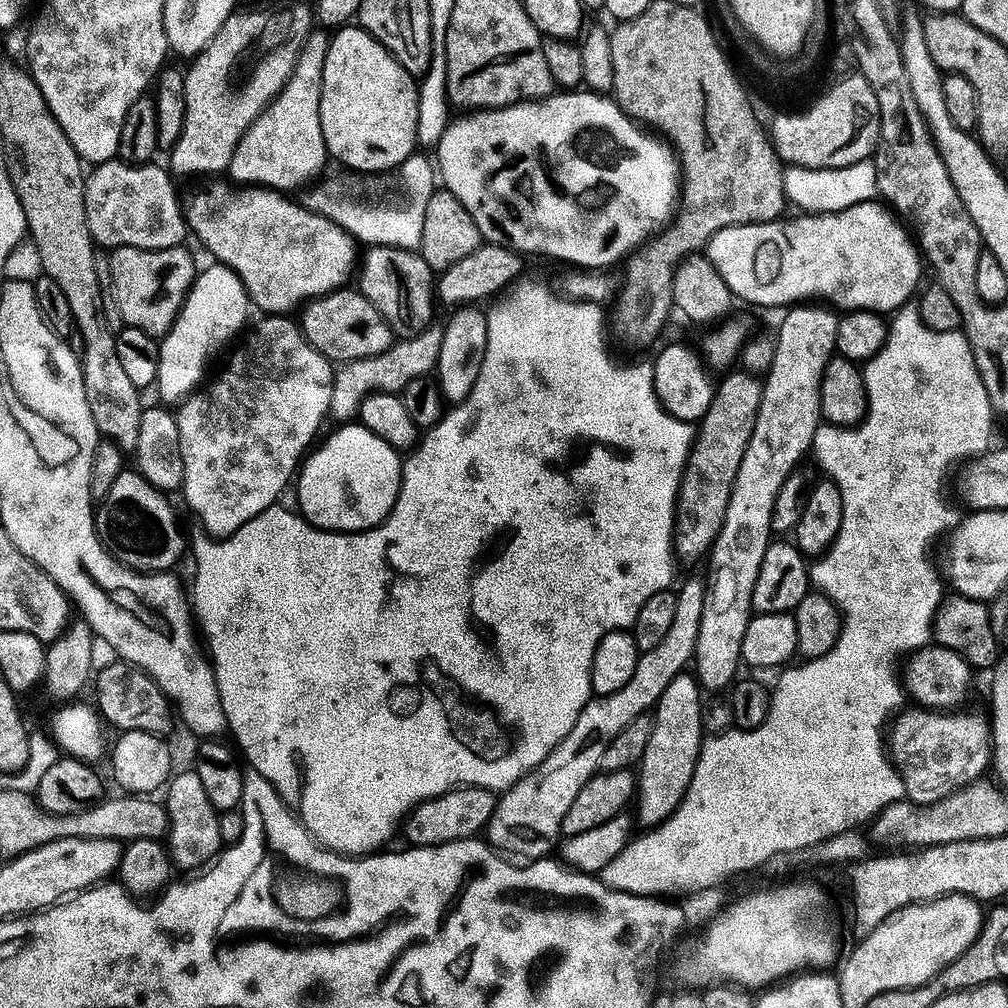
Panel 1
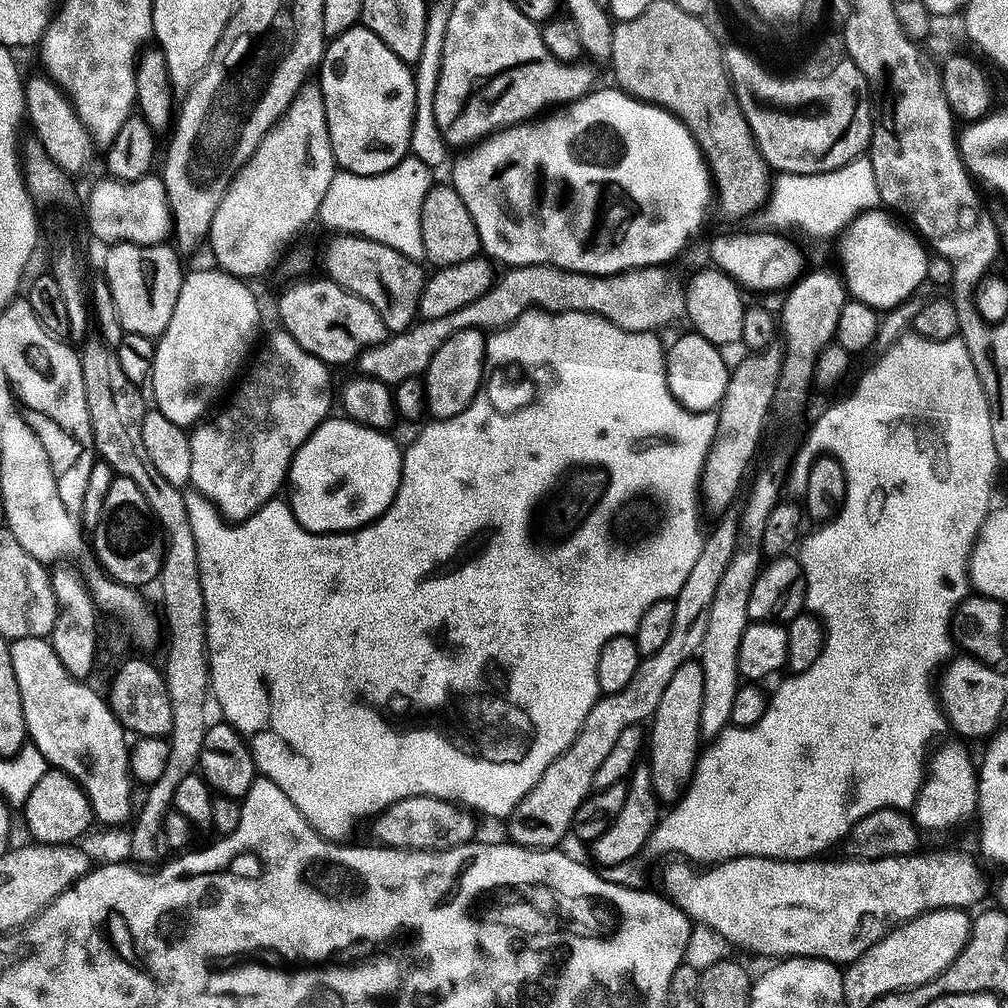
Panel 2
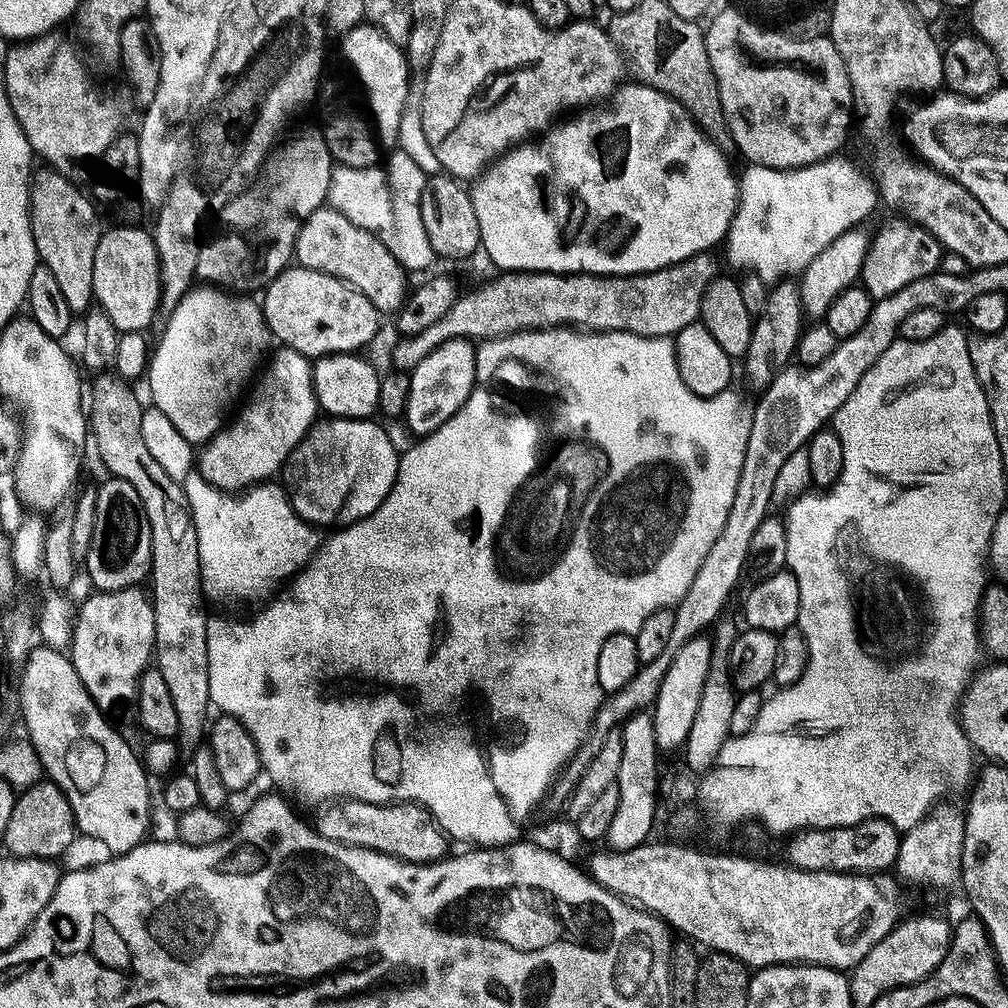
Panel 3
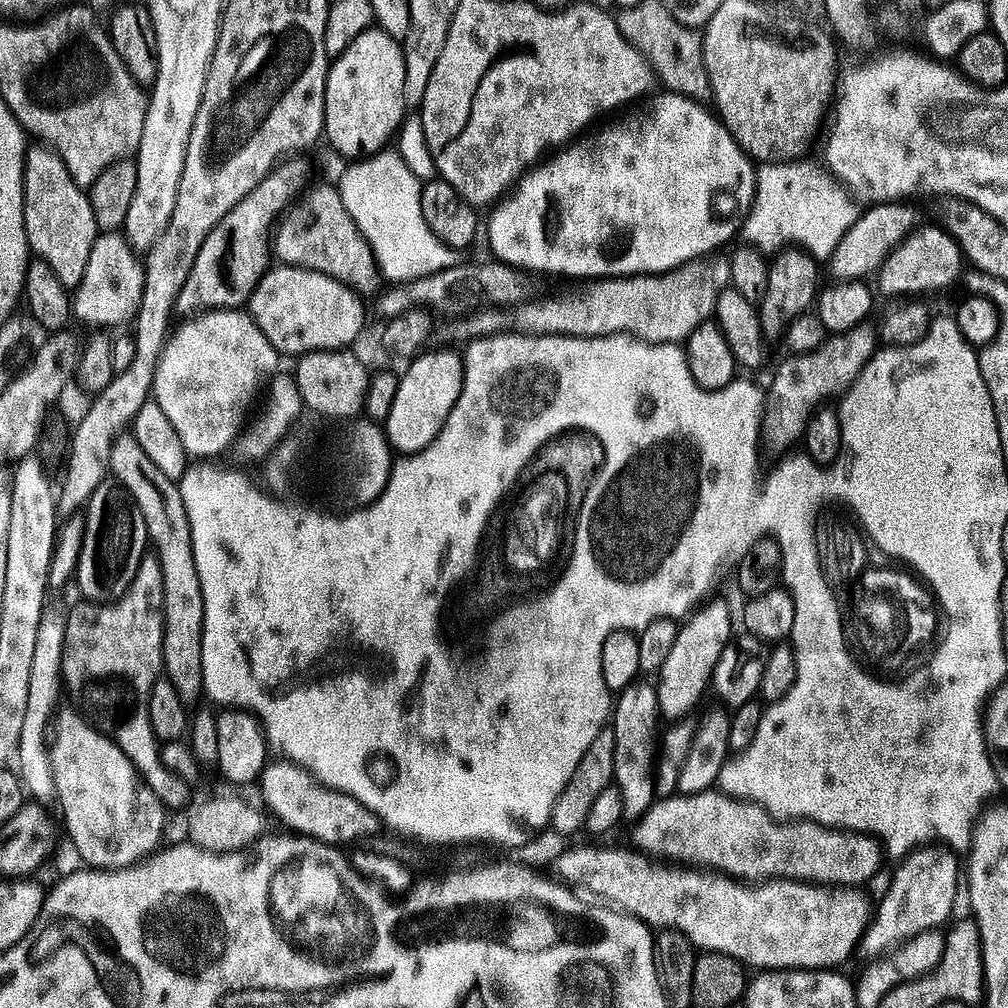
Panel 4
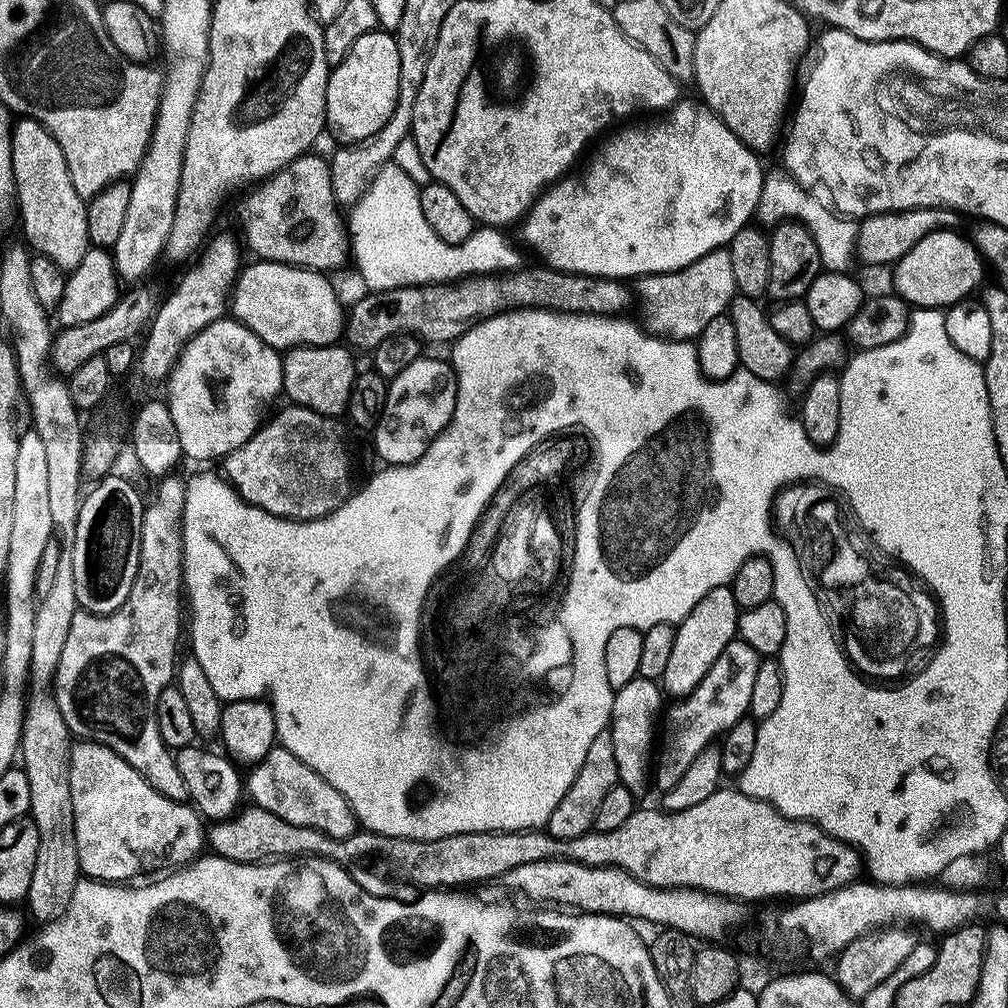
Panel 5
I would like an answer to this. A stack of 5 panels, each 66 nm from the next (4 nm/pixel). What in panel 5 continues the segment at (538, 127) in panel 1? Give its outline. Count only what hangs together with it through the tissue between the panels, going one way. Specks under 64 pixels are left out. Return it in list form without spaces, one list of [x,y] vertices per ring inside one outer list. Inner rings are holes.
[[[681,102],[667,114],[653,119],[656,121],[646,125],[645,128],[621,127],[619,129],[621,132],[617,136],[609,135],[599,145],[601,148],[597,150],[596,157],[589,162],[588,169],[581,176],[569,175],[560,183],[552,185],[537,200],[536,205],[532,207],[531,212],[523,221],[522,229],[524,228],[525,242],[544,259],[541,261],[547,267],[555,268],[558,272],[574,272],[577,276],[604,276],[608,280],[625,282],[632,282],[632,279],[635,281],[637,278],[646,276],[661,276],[663,272],[682,270],[686,266],[698,262],[698,258],[706,258],[706,254],[716,252],[719,248],[728,248],[732,239],[743,228],[747,228],[753,223],[754,217],[760,211],[760,199],[766,179],[766,171],[764,172],[763,166],[760,165],[761,157],[751,148],[747,148],[703,103],[695,103]]]

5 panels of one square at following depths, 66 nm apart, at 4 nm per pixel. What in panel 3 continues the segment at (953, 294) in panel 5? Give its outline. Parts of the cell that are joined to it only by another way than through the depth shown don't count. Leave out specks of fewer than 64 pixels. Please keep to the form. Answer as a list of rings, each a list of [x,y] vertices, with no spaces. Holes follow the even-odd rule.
[[[911,222],[899,223],[888,224],[872,236],[872,249],[864,262],[862,284],[876,302],[898,294],[919,279],[939,273],[942,268],[942,249],[936,239],[925,228],[918,228]]]

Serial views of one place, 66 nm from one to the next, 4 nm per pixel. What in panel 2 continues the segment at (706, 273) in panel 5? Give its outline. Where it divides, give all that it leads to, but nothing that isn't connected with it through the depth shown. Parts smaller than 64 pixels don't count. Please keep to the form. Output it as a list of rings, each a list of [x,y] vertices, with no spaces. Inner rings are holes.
[[[549,264],[514,268],[505,271],[505,276],[501,275],[489,292],[482,294],[482,298],[457,313],[417,323],[407,332],[389,335],[383,344],[367,349],[358,359],[358,372],[359,375],[371,376],[389,386],[415,380],[423,377],[430,362],[434,362],[434,354],[438,354],[438,350],[442,350],[444,343],[454,338],[454,334],[471,328],[509,328],[518,318],[533,310],[581,312],[600,316],[627,332],[656,334],[661,331],[659,328],[668,328],[675,320],[683,321],[686,316],[688,290],[685,281],[680,281],[674,273],[668,271],[672,270],[661,266],[619,272],[616,276],[591,276],[565,268],[555,268]]]

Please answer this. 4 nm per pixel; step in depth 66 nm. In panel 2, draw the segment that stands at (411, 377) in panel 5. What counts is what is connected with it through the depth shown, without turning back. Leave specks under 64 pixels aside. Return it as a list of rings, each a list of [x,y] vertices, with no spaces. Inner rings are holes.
[[[481,329],[462,330],[447,340],[442,350],[434,354],[434,362],[430,362],[422,377],[427,415],[438,421],[449,420],[465,412],[484,386],[487,362],[488,336]]]

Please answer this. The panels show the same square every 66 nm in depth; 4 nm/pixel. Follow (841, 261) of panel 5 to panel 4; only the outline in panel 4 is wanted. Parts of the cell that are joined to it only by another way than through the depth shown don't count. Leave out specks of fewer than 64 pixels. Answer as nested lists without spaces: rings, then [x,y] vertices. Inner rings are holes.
[[[789,162],[786,164],[765,164],[756,174],[756,197],[748,217],[744,219],[742,236],[751,247],[765,254],[784,251],[786,246],[802,246],[805,252],[811,252],[817,261],[831,261],[834,250],[838,250],[838,242],[854,226],[856,216],[848,213],[850,196],[843,187],[835,186],[831,175],[823,167],[815,168],[808,162]]]

